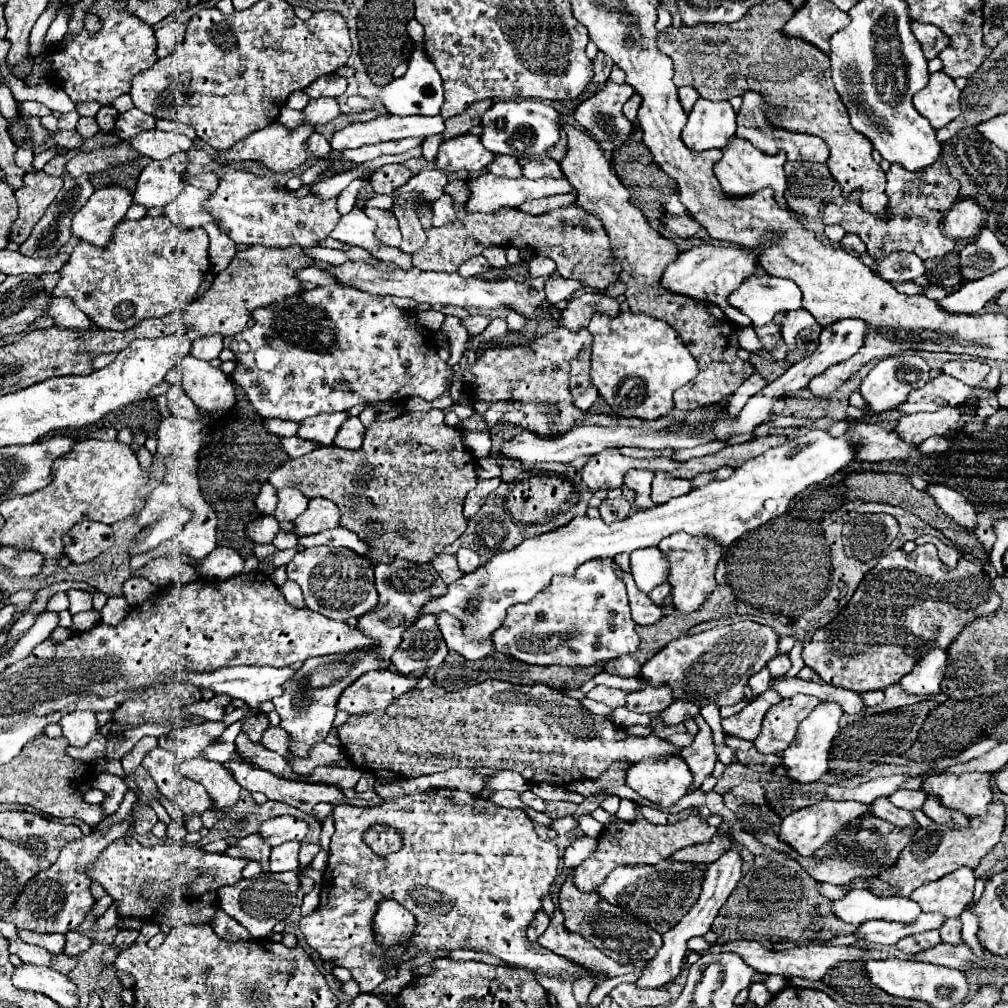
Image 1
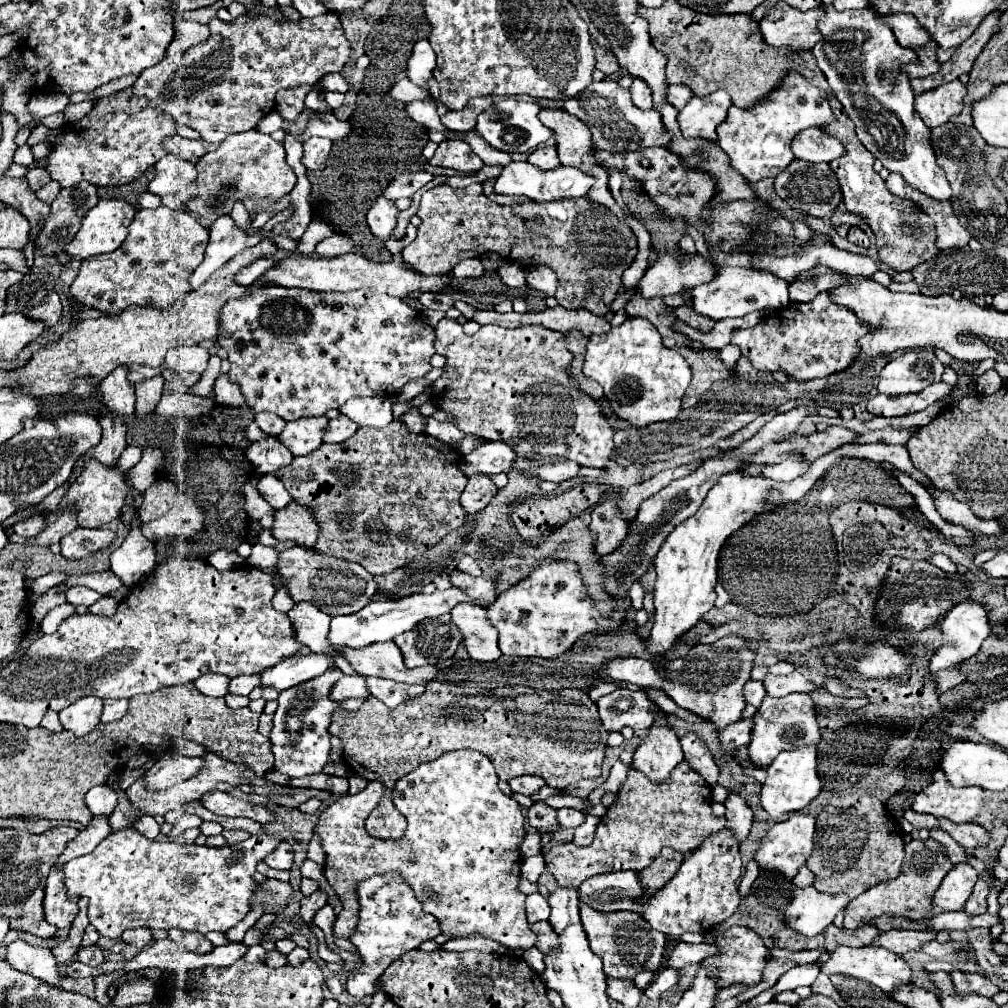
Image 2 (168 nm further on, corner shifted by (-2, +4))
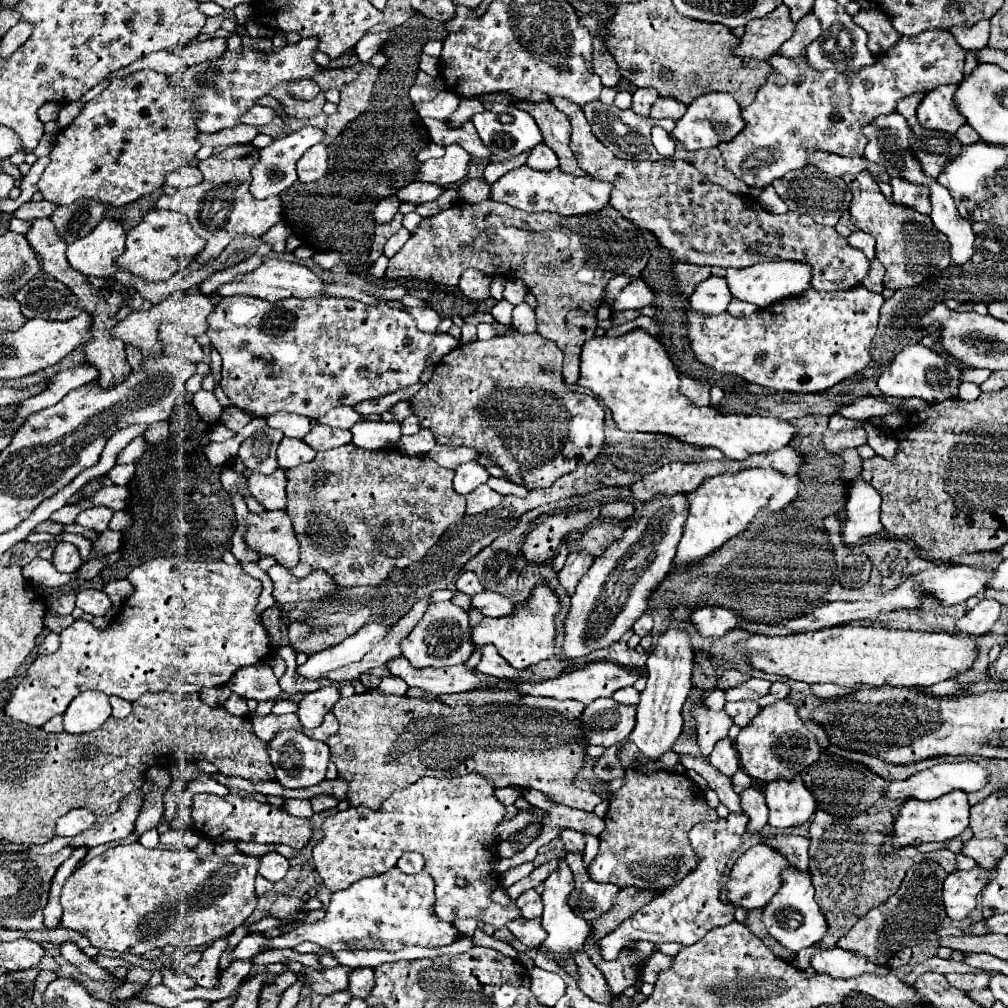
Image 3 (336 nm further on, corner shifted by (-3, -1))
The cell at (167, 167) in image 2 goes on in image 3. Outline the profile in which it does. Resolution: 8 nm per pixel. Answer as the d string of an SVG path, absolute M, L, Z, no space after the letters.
M184 165L182 169L176 169L176 171L166 175L166 183L176 187L176 189L198 185L202 179L204 177L202 177L202 173L200 173L200 169L196 165Z

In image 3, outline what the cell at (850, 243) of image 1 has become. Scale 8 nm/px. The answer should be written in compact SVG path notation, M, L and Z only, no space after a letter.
M854 231L850 237L848 237L850 245L854 245L856 249L862 249L866 253L868 259L874 259L874 237L870 233L864 233L864 231Z

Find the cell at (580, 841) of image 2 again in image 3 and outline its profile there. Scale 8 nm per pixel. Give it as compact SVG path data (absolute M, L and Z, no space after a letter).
M566 853L566 859L570 861L570 867L576 875L576 889L568 895L568 905L582 919L600 917L602 913L606 913L606 909L610 909L610 903L614 903L614 897L620 889L616 887L616 891L608 891L606 885L594 883L584 871L580 855Z

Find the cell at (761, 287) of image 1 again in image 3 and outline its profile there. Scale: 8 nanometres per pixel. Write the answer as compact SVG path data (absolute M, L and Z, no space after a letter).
M710 277L694 289L694 293L690 297L690 307L694 311L702 311L706 315L718 315L718 313L726 311L730 299L732 299L732 293L726 287L726 279Z

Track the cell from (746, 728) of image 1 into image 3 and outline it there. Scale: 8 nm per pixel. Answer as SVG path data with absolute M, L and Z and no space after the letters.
M722 739L722 741L716 745L716 749L714 749L714 753L710 755L708 761L710 761L720 773L724 773L726 777L732 777L732 775L740 769L740 765L738 765L738 753L736 753L736 749L734 749L732 739Z

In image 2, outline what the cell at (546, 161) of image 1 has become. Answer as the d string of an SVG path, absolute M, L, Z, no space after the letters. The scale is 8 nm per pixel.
M545 146L545 148L537 148L529 154L529 162L541 170L553 170L557 166L561 166L557 150L553 146Z

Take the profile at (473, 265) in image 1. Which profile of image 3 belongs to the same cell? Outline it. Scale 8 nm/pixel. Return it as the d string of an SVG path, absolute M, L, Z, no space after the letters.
M468 269L460 277L460 291L472 301L486 301L490 297L490 275L484 275L476 269Z

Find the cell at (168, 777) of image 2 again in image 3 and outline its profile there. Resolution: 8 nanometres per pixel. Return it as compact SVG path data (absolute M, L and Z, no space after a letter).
M144 783L142 789L124 797L122 807L116 813L100 815L96 819L94 827L90 827L90 829L86 829L86 831L82 831L80 835L74 835L74 837L54 837L44 845L28 847L26 851L28 853L38 853L38 855L54 855L62 847L92 849L92 847L98 847L98 845L104 845L104 843L126 839L134 829L134 821L136 821L138 813L142 811L148 793L150 793L150 783Z

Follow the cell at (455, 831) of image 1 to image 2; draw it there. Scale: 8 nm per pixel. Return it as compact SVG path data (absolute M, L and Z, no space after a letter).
M455 750L447 752L437 760L423 762L417 770L405 774L397 780L395 788L391 790L391 800L395 808L407 818L407 830L403 840L375 840L369 838L365 830L365 820L379 806L383 798L383 784L369 782L365 790L355 796L343 796L331 806L327 806L317 822L317 830L321 834L321 844L327 854L325 860L325 878L339 896L343 910L339 912L337 920L333 922L333 936L335 938L351 938L357 928L359 920L359 904L357 904L357 884L377 874L397 872L415 892L417 900L421 902L423 910L433 914L439 920L441 934L451 938L469 938L481 936L499 942L509 950L529 950L535 948L537 936L531 932L525 916L525 894L519 892L519 880L523 854L521 846L527 836L527 818L523 814L521 804L505 796L497 786L497 774L487 756L477 750Z

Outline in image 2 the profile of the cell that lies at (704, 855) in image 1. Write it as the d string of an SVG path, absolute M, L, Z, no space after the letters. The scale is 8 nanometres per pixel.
M663 848L661 856L649 868L639 872L641 884L645 884L645 888L651 894L657 892L677 874L677 868L681 866L681 860L685 860L685 854L679 854L673 848Z

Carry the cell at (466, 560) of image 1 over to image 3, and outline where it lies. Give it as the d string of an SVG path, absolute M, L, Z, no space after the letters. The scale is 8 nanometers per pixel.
M466 571L466 573L462 573L460 577L458 577L458 581L456 581L456 589L458 591L462 591L462 593L466 593L466 595L478 595L478 593L482 593L484 591L484 587L480 585L480 581L478 581L478 577L472 573L472 571Z

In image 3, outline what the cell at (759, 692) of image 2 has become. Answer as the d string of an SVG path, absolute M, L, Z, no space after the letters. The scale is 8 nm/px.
M738 701L738 703L726 703L724 705L724 711L732 717L734 725L738 725L740 729L744 729L758 715L760 707L758 707L756 701Z

